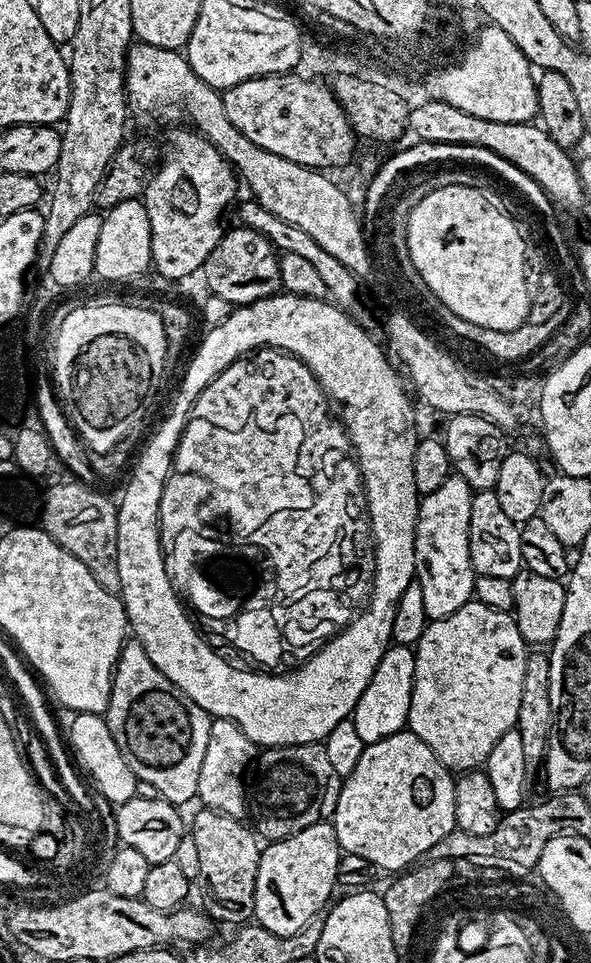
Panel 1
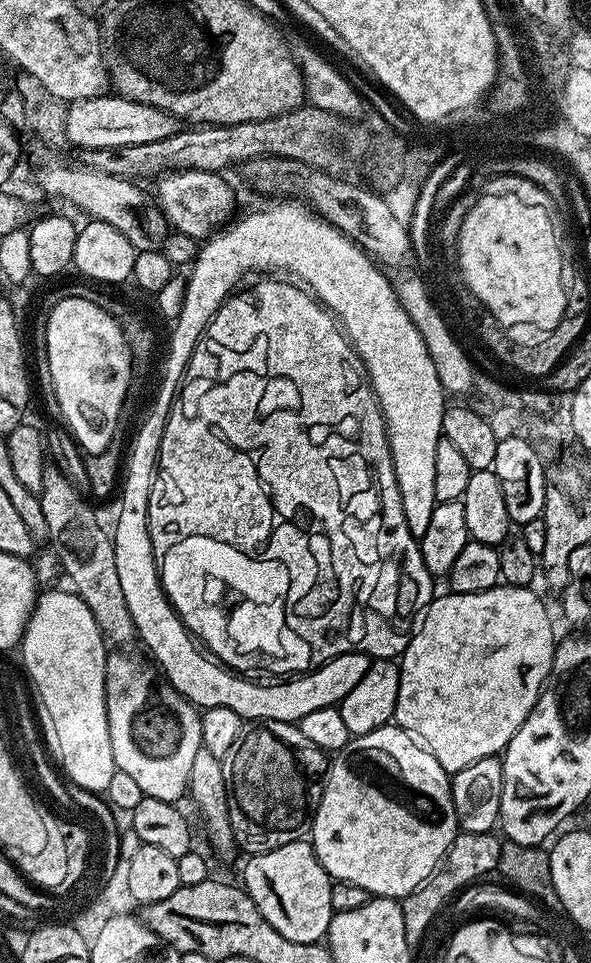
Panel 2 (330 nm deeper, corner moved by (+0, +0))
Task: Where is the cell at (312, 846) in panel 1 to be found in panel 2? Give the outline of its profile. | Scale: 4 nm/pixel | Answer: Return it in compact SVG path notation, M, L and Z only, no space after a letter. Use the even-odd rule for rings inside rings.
M301 838L269 852L249 855L247 859L242 884L262 918L266 918L282 938L290 938L290 942L314 944L323 941L334 915L330 906L334 881L320 865L311 843Z

